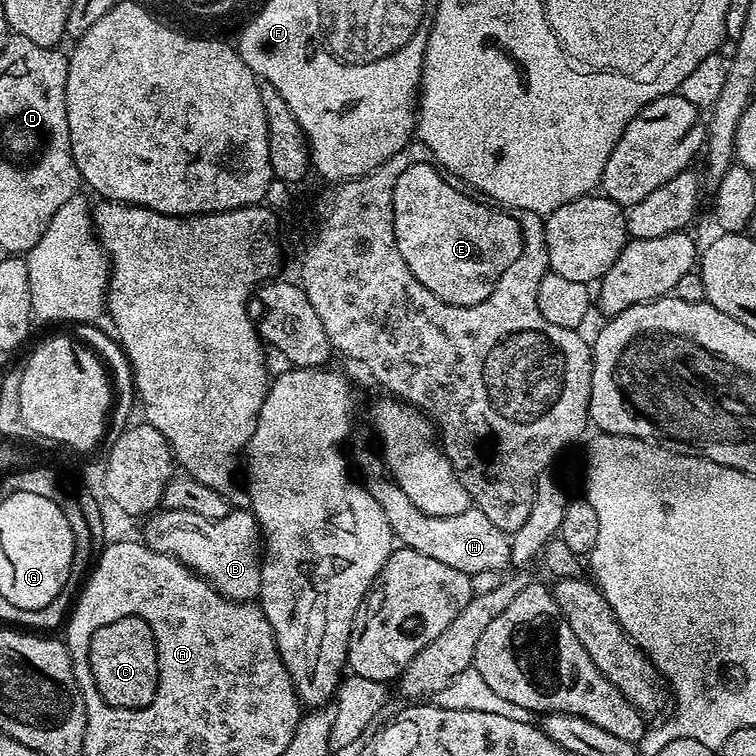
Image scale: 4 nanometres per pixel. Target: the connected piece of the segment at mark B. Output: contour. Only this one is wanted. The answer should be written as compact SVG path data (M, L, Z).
M164 508L151 513L146 523L142 540L155 552L180 560L229 600L252 602L259 597L262 537L251 511L230 510L226 518L207 520L181 508Z

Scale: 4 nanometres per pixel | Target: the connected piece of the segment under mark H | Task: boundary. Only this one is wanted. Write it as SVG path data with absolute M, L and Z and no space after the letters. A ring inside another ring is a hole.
M359 428L353 429L348 439L348 454L362 472L365 487L371 497L382 507L386 520L390 523L393 537L407 548L414 548L427 557L446 562L456 570L468 575L482 570L505 571L511 558L511 537L509 533L495 526L494 522L482 514L475 506L466 511L455 512L448 516L427 515L422 509L414 506L406 492L398 486L387 469L381 453L370 450L368 434Z

